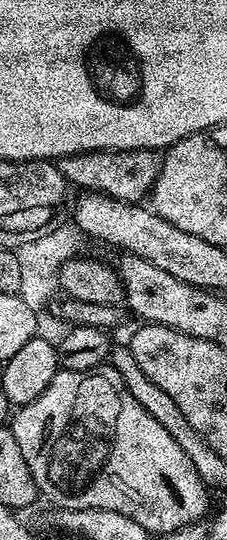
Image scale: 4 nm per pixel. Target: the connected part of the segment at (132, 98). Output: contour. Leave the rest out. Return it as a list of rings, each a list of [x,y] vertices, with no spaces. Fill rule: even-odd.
[[[102,28],[98,36],[90,36],[82,48],[82,72],[86,72],[90,92],[94,92],[102,104],[110,104],[110,108],[119,110],[146,106],[146,68],[142,68],[142,56],[138,56],[138,48],[130,44],[126,32]]]

